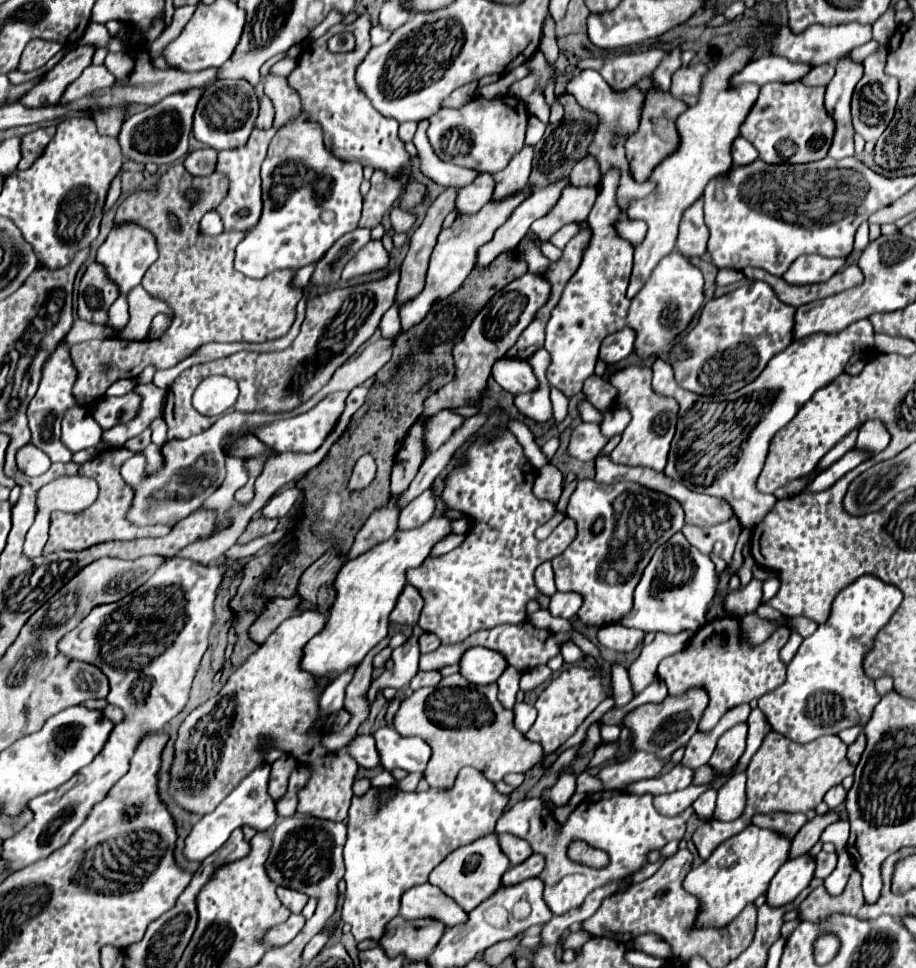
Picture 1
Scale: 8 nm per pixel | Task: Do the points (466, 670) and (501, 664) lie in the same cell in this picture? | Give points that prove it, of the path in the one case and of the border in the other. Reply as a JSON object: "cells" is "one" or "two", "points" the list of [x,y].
{"cells":"one","points":[[484,661]]}

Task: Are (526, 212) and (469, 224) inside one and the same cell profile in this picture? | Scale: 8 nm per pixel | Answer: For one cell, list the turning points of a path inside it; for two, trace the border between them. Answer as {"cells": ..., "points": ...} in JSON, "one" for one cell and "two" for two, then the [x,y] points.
{"cells":"two","points":[[475,268],[478,250],[483,245],[489,243],[494,237],[495,231],[503,223],[507,222],[510,214],[513,214],[513,211],[534,190]]}

